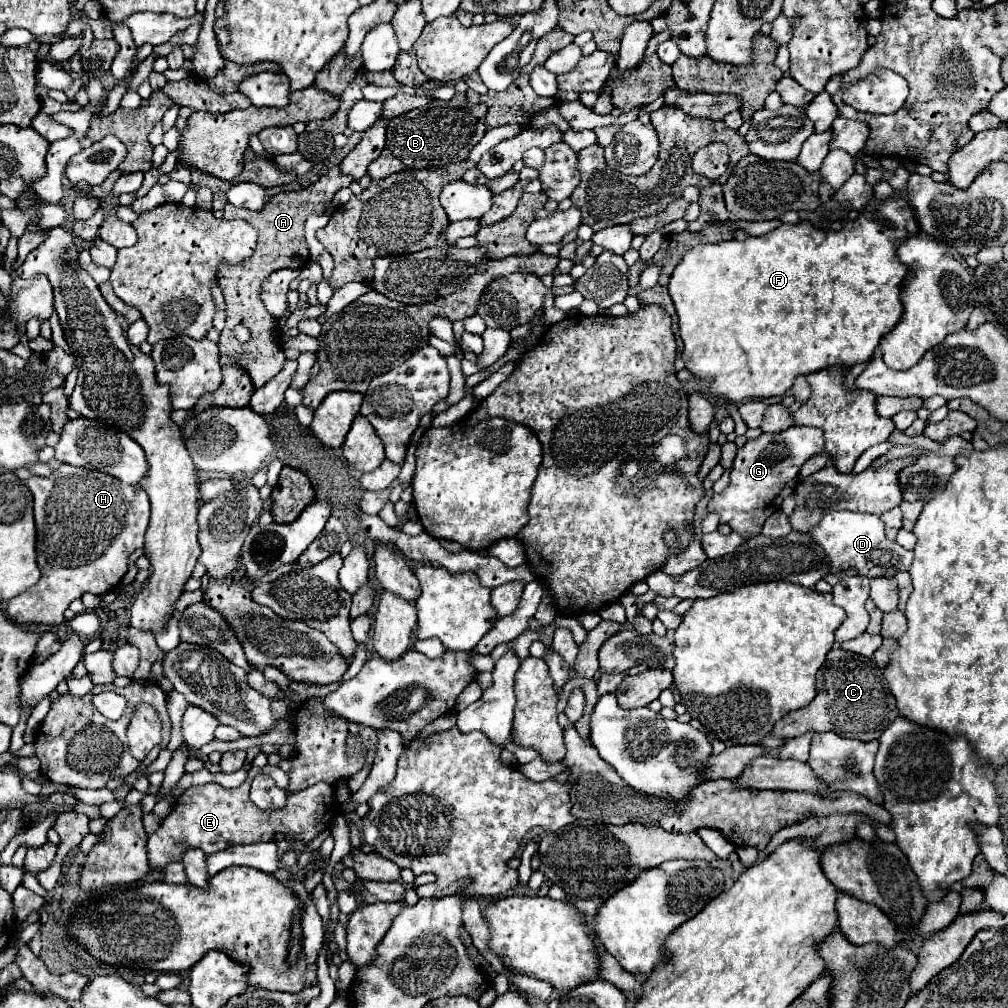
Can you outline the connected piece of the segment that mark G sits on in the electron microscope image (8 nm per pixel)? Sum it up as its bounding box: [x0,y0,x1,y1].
[708,425,822,537]

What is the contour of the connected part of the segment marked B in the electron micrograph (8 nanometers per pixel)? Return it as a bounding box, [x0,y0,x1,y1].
[368,93,486,179]

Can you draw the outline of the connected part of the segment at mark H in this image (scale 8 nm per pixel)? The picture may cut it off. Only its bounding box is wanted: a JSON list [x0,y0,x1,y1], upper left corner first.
[8,465,150,625]

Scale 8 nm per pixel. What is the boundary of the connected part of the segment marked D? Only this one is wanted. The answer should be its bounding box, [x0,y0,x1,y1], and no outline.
[810,511,914,577]

